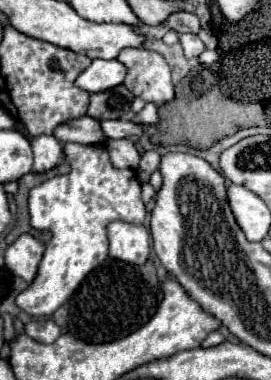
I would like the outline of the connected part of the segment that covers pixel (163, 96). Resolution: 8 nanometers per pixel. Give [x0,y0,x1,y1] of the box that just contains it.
[118,48,174,106]

